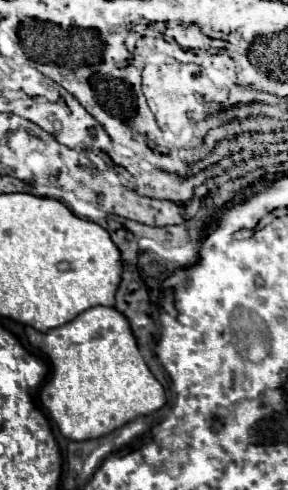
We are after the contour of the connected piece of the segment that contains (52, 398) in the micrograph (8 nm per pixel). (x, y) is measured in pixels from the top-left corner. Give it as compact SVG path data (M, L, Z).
M102 305L92 307L80 313L74 321L50 329L46 333L38 333L30 329L30 343L38 347L42 353L46 353L52 363L54 373L52 379L42 387L40 399L66 439L86 441L86 439L104 437L114 429L126 425L128 421L158 411L166 403L164 389L146 367L128 319L114 307L102 307Z

